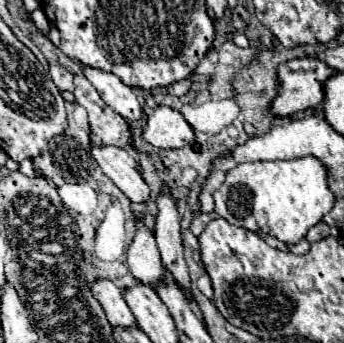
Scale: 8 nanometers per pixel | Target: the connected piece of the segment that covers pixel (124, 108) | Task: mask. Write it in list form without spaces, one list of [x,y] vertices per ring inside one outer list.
[[[85,66],[83,72],[85,72],[85,78],[95,86],[99,96],[115,112],[119,112],[129,122],[141,120],[143,108],[141,108],[141,102],[139,102],[137,94],[133,92],[133,88],[125,86],[115,74],[109,74],[109,72],[103,72],[103,70],[97,70],[97,68]]]

